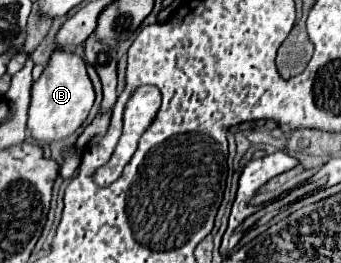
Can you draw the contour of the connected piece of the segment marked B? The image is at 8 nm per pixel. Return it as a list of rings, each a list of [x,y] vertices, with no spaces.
[[[63,49],[53,51],[49,65],[31,87],[31,105],[27,115],[27,129],[31,139],[51,143],[69,137],[87,119],[93,101],[95,101],[95,91],[85,71],[85,61],[77,53],[67,53]]]

